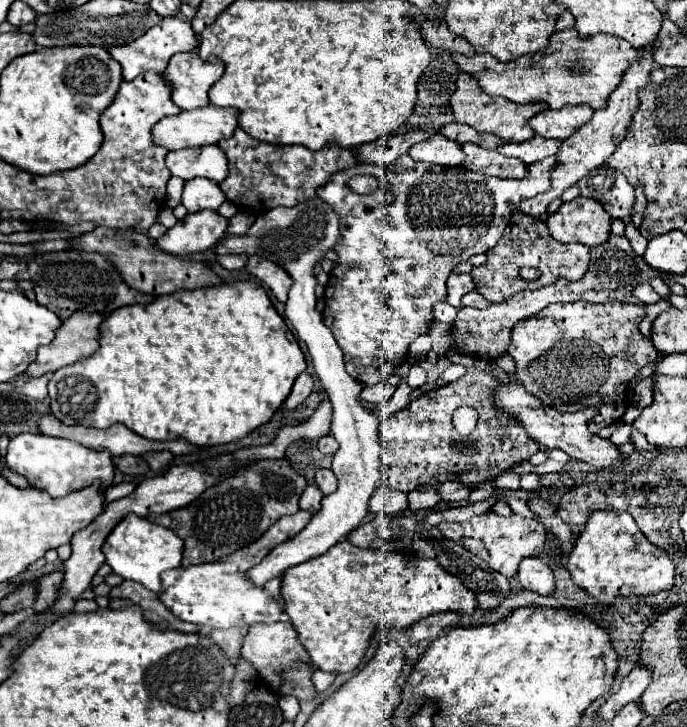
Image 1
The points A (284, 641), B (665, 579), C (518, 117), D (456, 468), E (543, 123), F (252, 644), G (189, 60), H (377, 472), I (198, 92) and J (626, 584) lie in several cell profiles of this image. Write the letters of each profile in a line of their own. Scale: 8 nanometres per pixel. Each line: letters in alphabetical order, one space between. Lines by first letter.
A F
B J
C
D
E
G I
H

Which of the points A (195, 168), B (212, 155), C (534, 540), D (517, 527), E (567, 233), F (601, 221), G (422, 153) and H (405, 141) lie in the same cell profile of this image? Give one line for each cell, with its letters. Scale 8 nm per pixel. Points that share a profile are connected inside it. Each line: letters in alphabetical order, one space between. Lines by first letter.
A B
C D
E F
G
H

